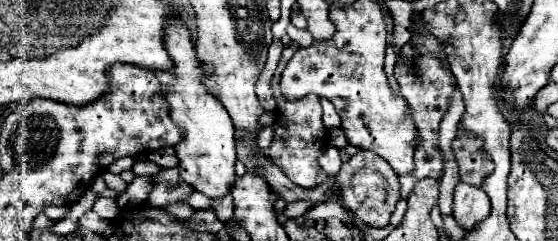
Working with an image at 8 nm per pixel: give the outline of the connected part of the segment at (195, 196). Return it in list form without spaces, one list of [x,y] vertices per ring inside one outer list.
[[[194,191],[188,199],[184,199],[184,201],[180,201],[180,203],[190,205],[192,209],[210,209],[210,199],[208,199],[204,193],[200,193],[200,191]]]

